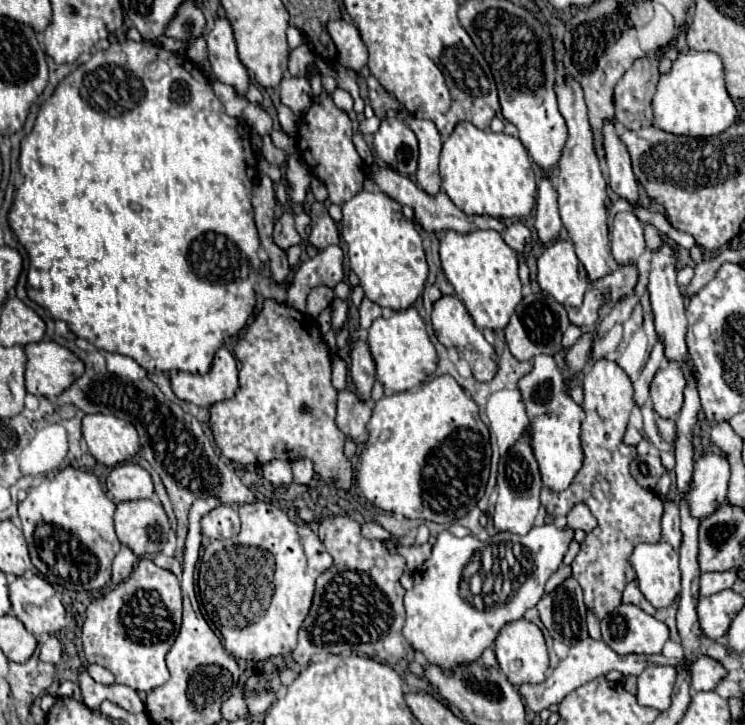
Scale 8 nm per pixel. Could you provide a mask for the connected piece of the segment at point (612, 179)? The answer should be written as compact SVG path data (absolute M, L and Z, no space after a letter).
M612 123L604 125L604 151L610 189L628 203L638 203L638 181L632 173L630 155Z

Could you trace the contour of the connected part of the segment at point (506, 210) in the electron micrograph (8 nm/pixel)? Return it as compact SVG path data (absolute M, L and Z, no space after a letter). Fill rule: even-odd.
M466 121L456 125L454 133L442 147L440 177L442 177L442 191L446 191L452 203L468 215L490 215L496 219L526 217L536 203L536 175L532 171L532 163L522 141L518 137L510 137L504 133L476 129L472 123Z

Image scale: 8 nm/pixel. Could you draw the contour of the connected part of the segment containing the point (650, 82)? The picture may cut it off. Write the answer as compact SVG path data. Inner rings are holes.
M656 57L636 59L622 75L614 91L616 119L626 129L642 129L652 125L652 97L660 71Z

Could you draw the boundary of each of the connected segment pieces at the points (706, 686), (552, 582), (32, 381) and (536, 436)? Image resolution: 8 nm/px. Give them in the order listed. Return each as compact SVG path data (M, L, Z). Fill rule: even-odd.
M698 657L696 663L692 663L692 689L694 691L714 691L716 685L728 675L724 665L720 665L716 659L704 659Z
M562 565L550 579L548 579L548 583L546 583L546 591L550 593L550 591L554 591L566 577L570 577L572 575L572 569L568 567L568 565Z
M56 341L28 343L24 347L24 351L28 355L28 363L26 363L26 391L32 393L32 395L56 397L64 389L68 389L74 379L78 379L84 373L84 363L70 349L58 345Z
M536 355L532 365L534 369L520 381L520 393L530 417L528 429L532 433L532 449L540 465L544 485L552 491L564 491L582 467L584 459L580 449L580 423L584 419L584 411L572 401L570 393L566 393L566 381L554 357Z

